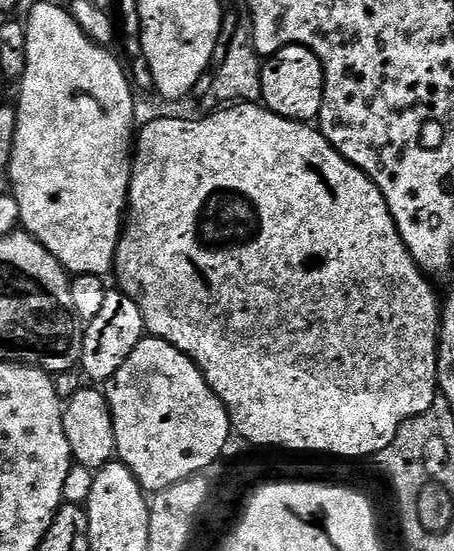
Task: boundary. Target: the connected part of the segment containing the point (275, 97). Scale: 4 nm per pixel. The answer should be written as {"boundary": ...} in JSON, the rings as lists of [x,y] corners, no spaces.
{"boundary":[[[290,44],[264,63],[261,74],[262,103],[270,112],[276,112],[286,120],[314,121],[323,105],[324,90],[323,64],[312,48],[306,48],[303,44]]]}

